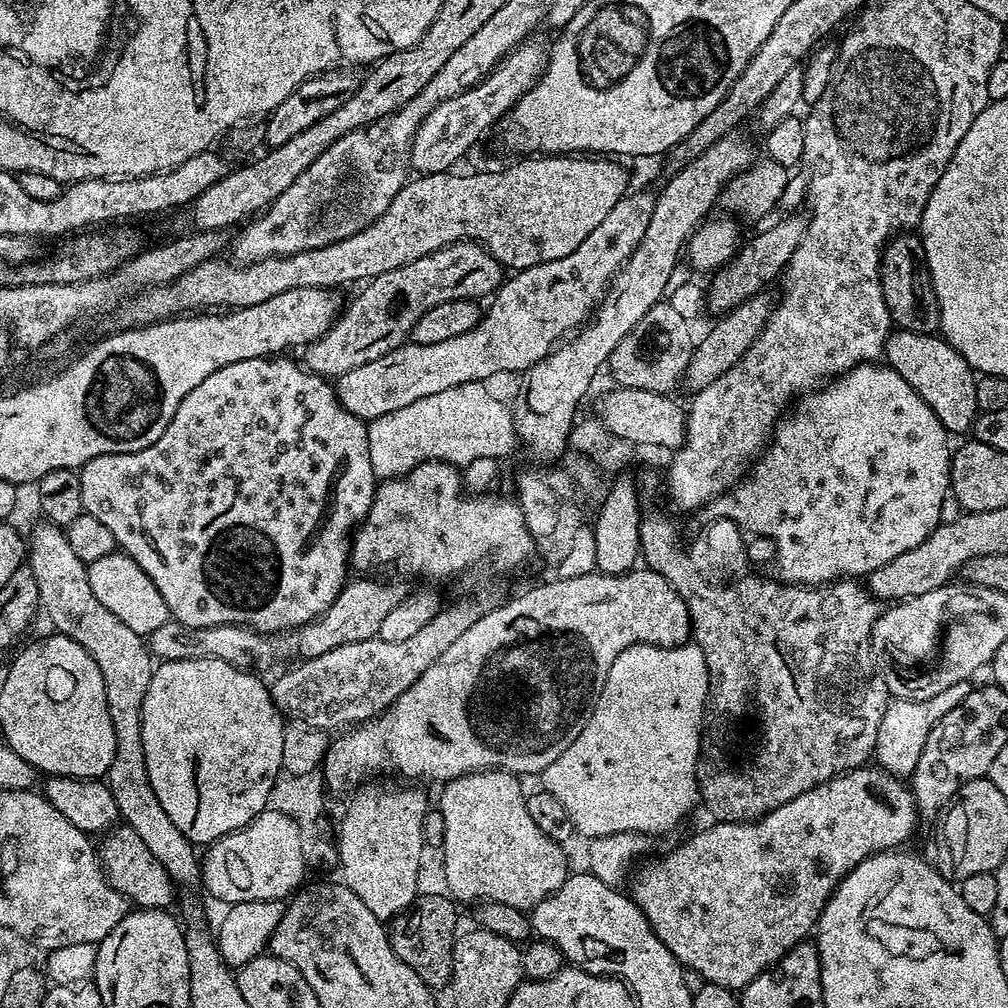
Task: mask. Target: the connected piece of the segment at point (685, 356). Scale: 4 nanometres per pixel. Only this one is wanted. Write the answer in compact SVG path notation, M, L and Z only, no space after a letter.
M669 302L650 306L639 329L626 334L626 338L622 338L622 342L618 342L616 349L608 355L607 371L612 371L615 383L621 388L671 393L671 388L683 381L694 349L694 335L688 328L691 328L690 322L682 318Z

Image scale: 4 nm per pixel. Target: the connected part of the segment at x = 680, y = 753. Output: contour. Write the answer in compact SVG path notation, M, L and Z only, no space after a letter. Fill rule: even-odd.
M689 642L680 645L679 648L659 648L653 644L635 644L622 650L622 654L614 658L604 679L604 684L600 688L600 695L597 696L596 703L592 705L590 715L585 719L584 727L574 738L574 742L570 742L570 746L566 746L566 750L562 750L562 754L558 754L558 758L554 758L554 762L550 762L550 766L546 766L546 770L539 773L538 780L544 783L541 784L543 791L554 794L554 798L558 798L562 806L566 806L566 814L570 814L573 829L579 835L581 832L584 838L622 834L623 832L649 834L648 832L670 831L691 810L692 803L697 803L698 800L696 768L692 764L692 756L696 756L696 727L704 722L704 705L707 702L708 667L704 649L699 644Z

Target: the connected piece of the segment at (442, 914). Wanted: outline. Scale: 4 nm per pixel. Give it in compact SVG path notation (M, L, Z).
M417 895L408 908L392 917L388 928L388 941L394 954L398 954L398 958L402 958L402 962L406 962L406 966L433 990L447 989L452 979L452 941L458 935L458 927L453 901L448 900L440 896Z

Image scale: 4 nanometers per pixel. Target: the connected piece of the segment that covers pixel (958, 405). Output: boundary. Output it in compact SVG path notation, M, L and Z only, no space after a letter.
M896 330L884 344L883 359L887 367L902 374L902 378L906 378L906 382L910 382L914 390L918 390L926 406L930 406L930 410L938 414L948 433L967 433L971 429L972 421L978 415L978 398L974 396L978 376L966 362L966 358L962 358L962 354L954 350L954 346L950 346L936 334Z

